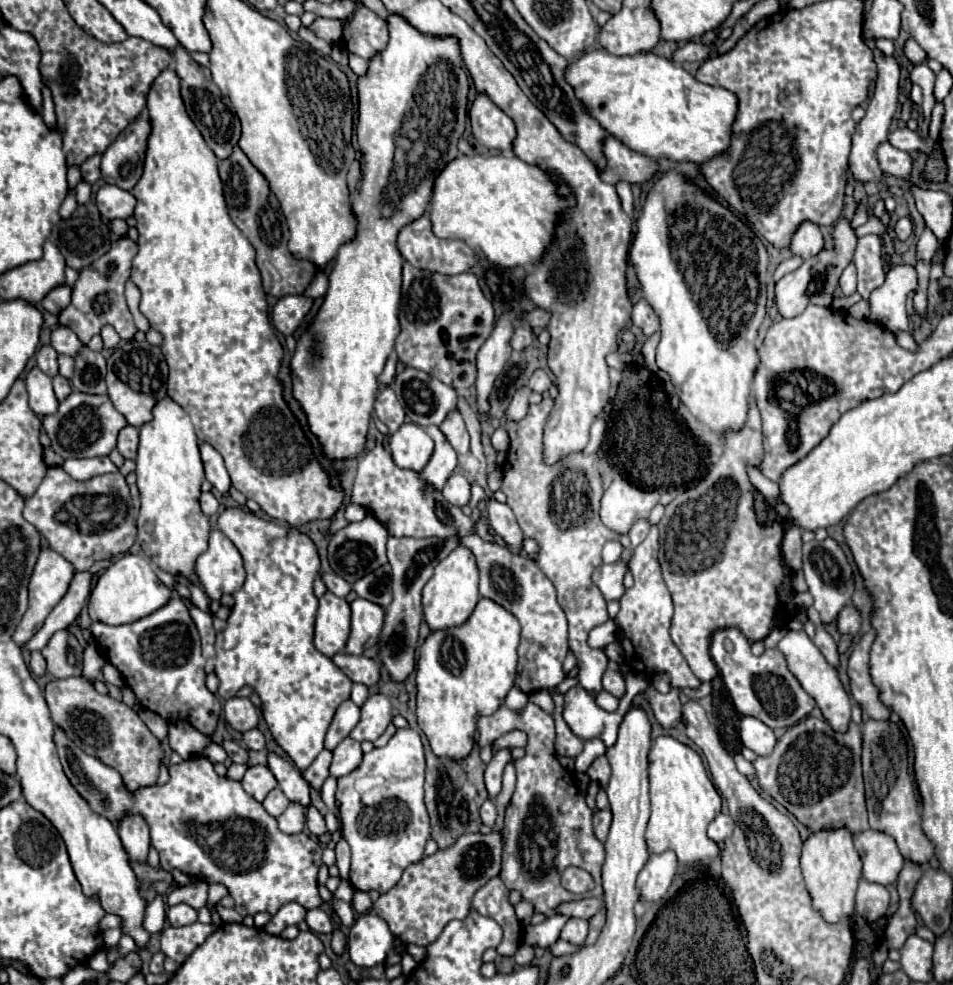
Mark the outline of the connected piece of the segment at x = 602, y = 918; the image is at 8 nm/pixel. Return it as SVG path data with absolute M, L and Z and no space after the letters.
M600 908L588 922L590 922L590 932L588 932L586 944L594 944L594 940L598 938L598 934L600 934L600 930L602 930L602 924L606 922L606 912L604 912L604 908Z

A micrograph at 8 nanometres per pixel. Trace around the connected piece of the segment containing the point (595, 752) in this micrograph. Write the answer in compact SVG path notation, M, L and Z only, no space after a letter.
M588 740L585 742L584 749L582 754L576 758L576 772L586 772L588 770L588 766L598 758L598 756L602 756L604 754L604 744L602 742L598 742L598 740Z

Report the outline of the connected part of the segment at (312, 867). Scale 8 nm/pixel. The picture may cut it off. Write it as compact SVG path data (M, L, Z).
M58 726L54 728L54 742L66 776L94 812L106 816L114 824L118 824L124 814L146 816L152 846L156 846L164 870L178 868L210 884L224 884L236 902L236 912L242 916L254 916L258 912L276 914L286 902L298 902L306 910L322 904L316 880L318 868L322 866L320 844L304 832L280 832L276 818L244 792L240 782L218 776L206 756L170 766L168 784L140 788L130 794L122 788L122 776L118 776L114 768L88 756Z

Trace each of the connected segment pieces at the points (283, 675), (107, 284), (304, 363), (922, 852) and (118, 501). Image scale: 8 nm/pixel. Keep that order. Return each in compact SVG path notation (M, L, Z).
M226 508L220 518L218 518L218 528L234 542L234 546L238 548L238 552L242 554L244 558L244 568L246 568L246 582L244 586L234 592L234 608L232 608L232 614L228 618L228 626L224 632L220 632L216 636L216 676L220 678L220 688L218 688L218 696L222 698L232 698L242 686L252 686L260 698L262 698L262 712L266 714L266 724L274 736L274 740L284 748L284 752L292 758L292 762L298 766L298 770L306 770L314 758L324 750L324 736L326 736L326 730L332 722L332 716L336 712L336 708L350 698L350 688L352 688L352 682L350 678L324 654L320 654L314 644L312 644L312 634L314 634L314 618L316 618L316 610L318 610L318 598L314 596L314 590L312 590L312 584L314 584L314 578L318 576L320 572L320 556L318 556L318 550L316 550L316 544L306 536L302 534L298 528L286 528L286 526L280 526L272 520L264 520L264 518L258 518L256 514L252 514L250 510L242 510L242 508Z
M128 236L116 240L110 248L110 252L106 252L106 256L98 258L94 264L90 264L90 268L84 268L80 272L80 278L74 286L72 292L72 304L60 312L58 320L62 326L68 326L70 330L74 330L78 334L78 338L82 340L82 344L88 344L88 340L94 334L100 334L102 326L110 324L116 328L116 332L120 334L120 338L130 340L136 334L136 326L134 320L130 320L130 310L126 306L126 298L124 298L124 284L130 278L130 266L132 260L138 252L136 242L132 242Z
M390 14L388 28L390 42L386 50L370 60L368 74L358 78L360 122L356 134L362 152L362 182L358 196L352 196L350 204L356 216L356 234L350 242L340 246L334 262L322 268L328 276L324 302L310 326L296 340L296 350L290 360L292 396L304 410L308 428L318 438L322 454L328 460L358 458L366 448L370 416L380 386L378 376L400 334L398 308L404 258L396 248L396 236L406 224L426 212L438 172L458 156L456 144L468 118L468 72L462 64L458 42L454 38L422 36L422 32L410 28L406 20L394 14Z
M868 718L862 726L862 768L866 784L866 804L870 816L870 828L882 830L894 836L902 856L918 864L926 864L934 854L934 846L922 832L922 818L918 810L918 800L914 794L914 784L908 774L908 746L904 734L896 722L872 720Z
M60 466L48 468L48 472L46 472L42 484L38 486L36 494L30 496L30 498L26 498L26 502L24 502L24 518L26 518L30 524L36 526L36 530L46 538L46 542L50 544L50 548L56 550L62 558L66 558L66 560L74 566L76 572L86 572L86 570L90 570L90 566L92 566L94 562L98 562L98 560L112 560L112 558L116 558L116 556L120 556L120 554L126 554L126 552L134 546L134 542L136 542L136 520L134 520L132 514L128 514L128 510L130 510L130 490L128 490L128 484L126 484L126 480L124 480L124 476L122 476L120 472L102 474L102 476L90 478L90 480L86 480L86 482L78 482L78 480L74 480L72 476L68 476Z

